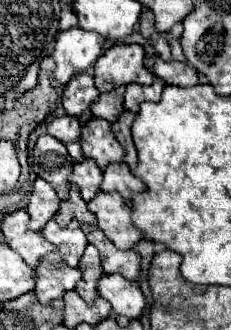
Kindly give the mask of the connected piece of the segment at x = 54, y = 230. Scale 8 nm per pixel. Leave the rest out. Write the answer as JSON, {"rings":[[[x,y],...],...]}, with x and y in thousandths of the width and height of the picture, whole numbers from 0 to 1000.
{"rings":[[[212,664],[203,682],[177,694],[177,712],[247,748],[247,767],[273,779],[290,803],[342,803],[342,785],[377,748],[377,724],[325,664],[290,688],[255,688],[229,664]]]}

